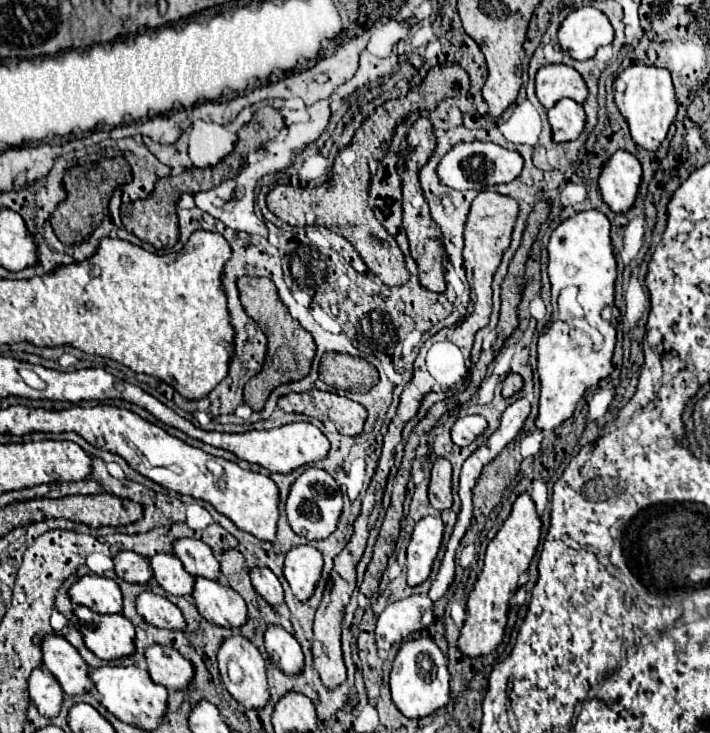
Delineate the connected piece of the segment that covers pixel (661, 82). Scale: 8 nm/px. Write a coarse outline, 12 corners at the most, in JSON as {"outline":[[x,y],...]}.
{"outline":[[631,65],[614,101],[631,137],[655,151],[677,115],[671,75]]}

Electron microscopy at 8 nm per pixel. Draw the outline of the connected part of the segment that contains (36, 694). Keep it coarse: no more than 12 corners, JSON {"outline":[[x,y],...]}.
{"outline":[[37,667],[29,699],[43,717],[55,717],[63,691],[51,673]]}

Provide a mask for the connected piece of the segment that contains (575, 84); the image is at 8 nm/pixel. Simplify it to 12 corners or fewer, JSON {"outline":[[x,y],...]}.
{"outline":[[545,65],[535,93],[551,109],[563,97],[583,103],[587,85],[573,67]]}

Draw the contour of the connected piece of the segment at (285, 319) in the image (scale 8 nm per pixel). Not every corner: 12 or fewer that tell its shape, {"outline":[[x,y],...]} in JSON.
{"outline":[[267,277],[237,279],[239,299],[267,335],[265,363],[245,383],[261,411],[277,385],[309,373],[315,341]]}

